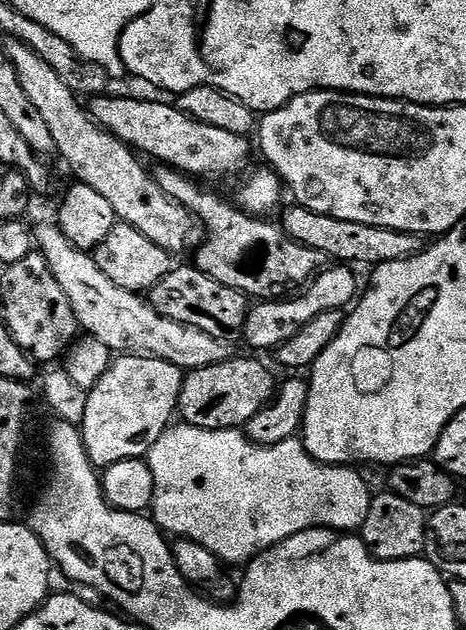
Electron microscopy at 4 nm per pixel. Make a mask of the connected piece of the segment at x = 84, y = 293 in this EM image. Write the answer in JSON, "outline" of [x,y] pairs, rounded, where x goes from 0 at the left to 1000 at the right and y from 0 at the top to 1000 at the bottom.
{"outline":[[[120,356],[77,365],[77,390],[146,470],[170,519],[247,563],[298,562],[311,568],[361,571],[361,578],[378,578],[395,590],[487,575],[498,565],[496,544],[487,538],[446,533],[446,527],[429,527],[429,521],[386,514],[352,502],[307,468],[240,451],[240,444],[215,432],[215,419],[206,419],[200,402],[157,390]]]}

